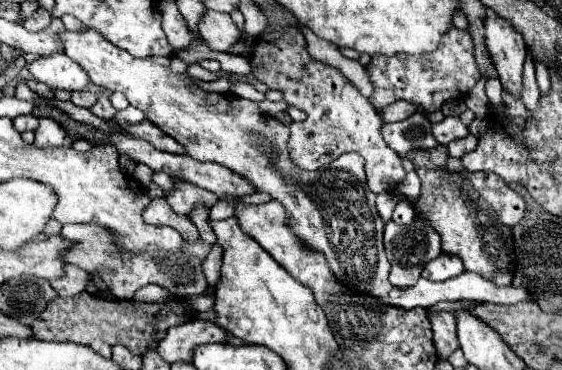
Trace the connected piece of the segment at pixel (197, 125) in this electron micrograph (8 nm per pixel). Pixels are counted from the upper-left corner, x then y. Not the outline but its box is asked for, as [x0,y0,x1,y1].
[62,29,534,309]

